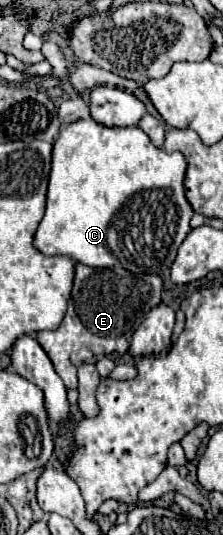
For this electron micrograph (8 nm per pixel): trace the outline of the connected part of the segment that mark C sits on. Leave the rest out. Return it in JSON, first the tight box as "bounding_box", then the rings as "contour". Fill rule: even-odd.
{"bounding_box":[35,117,193,275],"contour":[[[91,117],[65,125],[59,133],[59,139],[53,145],[53,163],[51,163],[49,191],[47,191],[47,211],[45,211],[45,217],[41,219],[39,229],[35,233],[35,247],[45,255],[69,255],[73,261],[81,261],[81,263],[91,265],[91,267],[121,265],[123,269],[127,269],[131,273],[161,275],[163,271],[167,271],[171,267],[171,263],[175,261],[179,245],[185,241],[187,233],[191,231],[189,221],[193,217],[193,207],[189,205],[189,201],[185,197],[185,185],[183,185],[185,169],[187,169],[187,161],[185,161],[183,153],[165,153],[163,149],[155,147],[151,143],[149,135],[143,129],[139,129],[137,125],[133,125],[133,127],[107,127],[107,125],[101,125],[101,123],[93,121]]]}

